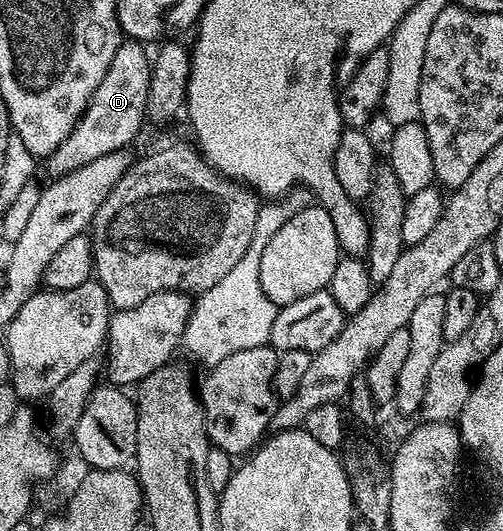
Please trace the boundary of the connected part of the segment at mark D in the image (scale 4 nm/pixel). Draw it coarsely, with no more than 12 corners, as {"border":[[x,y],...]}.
{"border":[[123,39],[51,178],[125,150],[146,121],[152,60]]}

